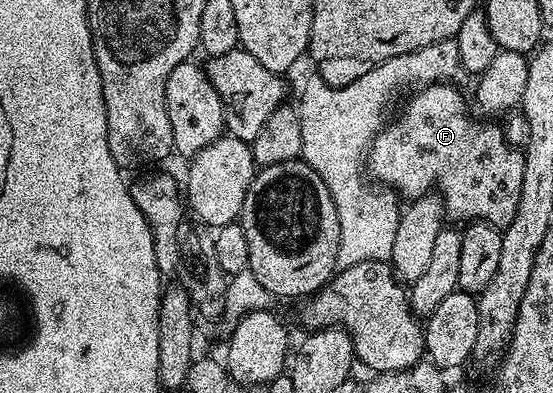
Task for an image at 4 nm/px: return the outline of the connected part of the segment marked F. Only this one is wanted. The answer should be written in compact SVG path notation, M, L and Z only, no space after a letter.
M435 84L415 89L411 93L414 95L403 104L398 119L396 114L374 137L374 144L368 155L369 177L406 200L431 193L436 188L433 186L438 186L436 190L445 203L447 219L455 218L461 224L477 220L499 228L508 227L512 224L512 216L516 216L518 211L520 184L524 184L522 150L506 139L505 132L494 123L497 121L474 122L469 108L466 107L465 96L456 87L454 84Z

